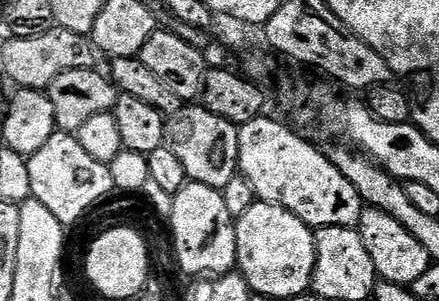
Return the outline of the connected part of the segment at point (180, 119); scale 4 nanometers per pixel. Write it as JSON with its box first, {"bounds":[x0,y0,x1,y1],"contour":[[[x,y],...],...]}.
{"bounds":[166,103,240,190],"contour":[[[192,103],[181,107],[177,113],[171,114],[166,125],[166,144],[174,155],[186,167],[189,181],[206,183],[206,187],[224,190],[226,183],[238,175],[240,160],[238,159],[238,139],[240,130],[234,123],[222,119],[222,115],[214,115],[214,111],[204,108],[203,104]]]}

